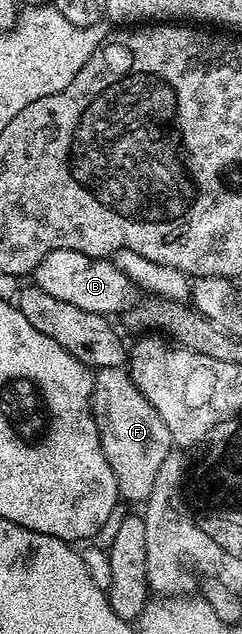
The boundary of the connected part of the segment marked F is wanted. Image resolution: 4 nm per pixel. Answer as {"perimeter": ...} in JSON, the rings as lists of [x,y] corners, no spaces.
{"perimeter":[[[122,367],[102,369],[101,396],[102,392],[103,400],[107,403],[107,424],[105,420],[105,431],[102,433],[103,452],[106,453],[109,464],[113,466],[119,495],[124,501],[146,501],[150,491],[153,490],[153,480],[157,470],[160,469],[161,462],[165,461],[165,456],[173,448],[169,426],[165,426],[161,414],[157,414],[155,407],[147,401],[143,391],[132,382],[130,375]]]}

